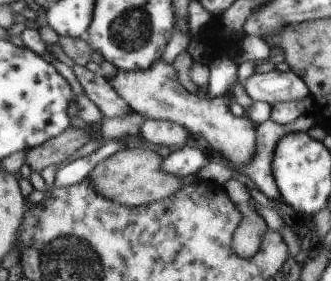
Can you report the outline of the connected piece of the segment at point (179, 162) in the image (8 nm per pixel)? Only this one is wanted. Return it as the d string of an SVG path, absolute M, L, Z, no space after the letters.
M184 145L171 150L170 155L163 159L162 168L168 175L180 178L186 175L196 176L208 160L209 155L204 155L198 148Z

